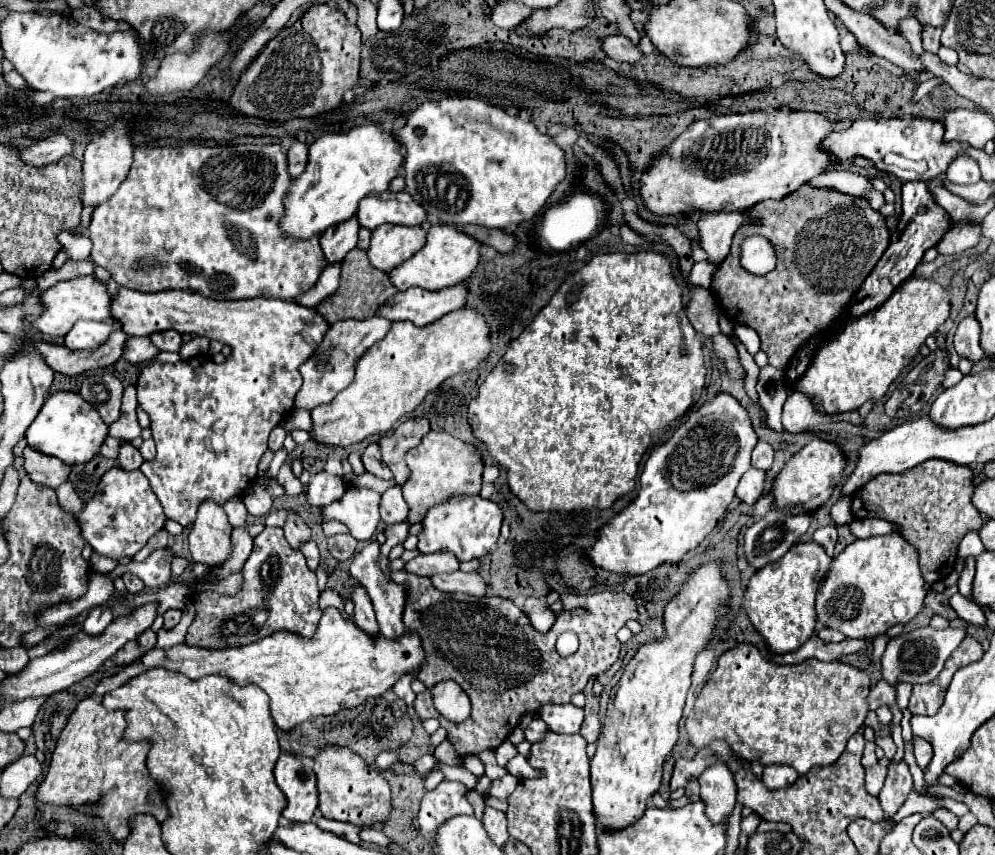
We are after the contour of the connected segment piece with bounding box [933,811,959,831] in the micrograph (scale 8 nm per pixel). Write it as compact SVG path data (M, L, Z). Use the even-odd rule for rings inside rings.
M935 811L933 813L937 819L941 819L941 823L949 829L949 831L955 831L957 829L957 823L959 823L959 817L955 817L953 813L949 811Z

